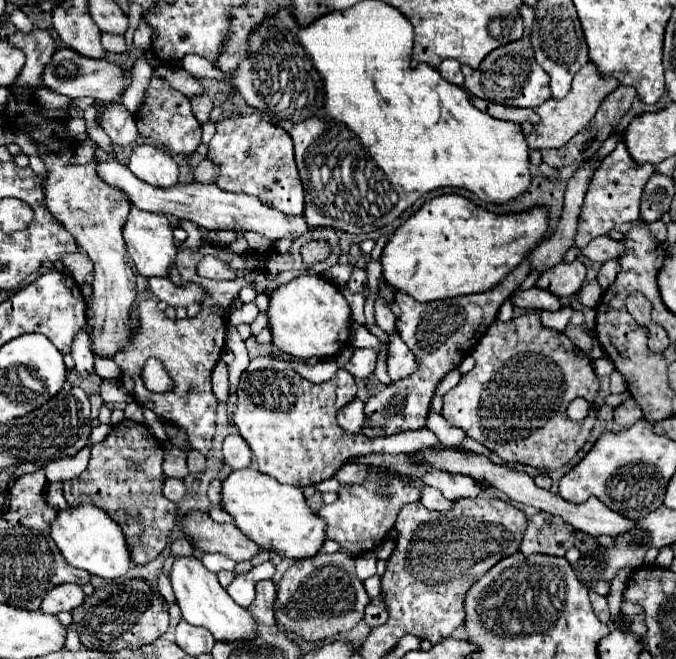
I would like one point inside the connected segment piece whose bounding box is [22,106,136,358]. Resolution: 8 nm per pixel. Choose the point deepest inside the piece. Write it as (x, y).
(94, 213)

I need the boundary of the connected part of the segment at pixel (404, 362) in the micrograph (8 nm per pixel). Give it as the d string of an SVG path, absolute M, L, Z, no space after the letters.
M396 332L390 336L390 350L388 350L386 366L388 366L388 376L392 378L392 382L410 376L414 368L418 366L414 360L414 354L406 348L406 344L400 340Z

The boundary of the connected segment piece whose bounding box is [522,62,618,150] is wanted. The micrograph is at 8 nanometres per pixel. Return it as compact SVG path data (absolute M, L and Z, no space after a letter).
M588 62L586 66L582 66L574 80L572 80L572 88L568 92L566 98L562 100L556 100L556 98L550 98L546 100L542 106L536 108L536 112L542 112L542 120L540 124L532 126L532 124L522 124L522 130L524 130L524 136L528 140L528 146L532 150L542 150L542 148L558 148L562 144L566 144L574 134L578 134L596 114L600 102L612 92L616 90L618 82L614 78L602 78L596 70L596 66L592 62Z

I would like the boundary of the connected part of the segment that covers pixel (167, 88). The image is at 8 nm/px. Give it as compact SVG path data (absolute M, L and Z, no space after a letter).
M152 72L152 78L150 78L150 84L144 92L144 100L142 100L142 106L136 114L136 124L138 124L138 132L144 136L144 138L150 138L152 142L156 144L162 144L166 146L168 150L172 152L178 152L178 154L190 154L198 148L200 144L200 124L198 120L194 118L192 110L190 110L190 100L174 90L162 76L158 76L156 72Z

